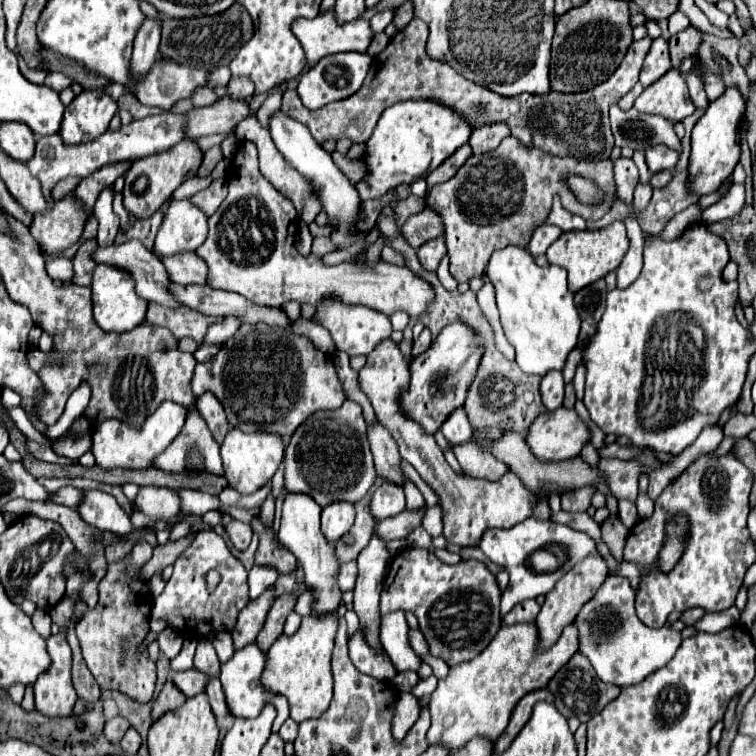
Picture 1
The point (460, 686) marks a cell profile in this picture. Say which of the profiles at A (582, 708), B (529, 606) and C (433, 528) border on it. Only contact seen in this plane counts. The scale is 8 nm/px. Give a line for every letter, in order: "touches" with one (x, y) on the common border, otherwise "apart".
A: touches (559, 669)
B: touches (518, 623)
C: apart

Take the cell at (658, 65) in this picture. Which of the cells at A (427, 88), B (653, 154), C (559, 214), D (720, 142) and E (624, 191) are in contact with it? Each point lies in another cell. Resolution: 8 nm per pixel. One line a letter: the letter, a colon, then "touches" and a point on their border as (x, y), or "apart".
A: touches (643, 60)
B: apart
C: apart
D: apart
E: apart

